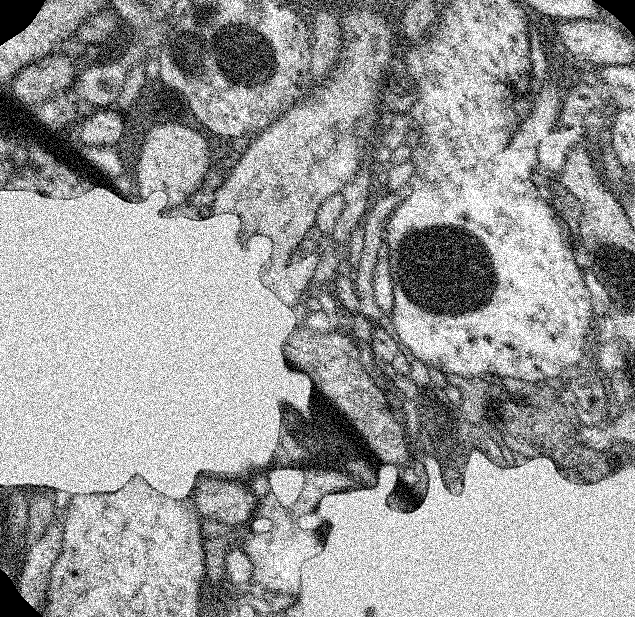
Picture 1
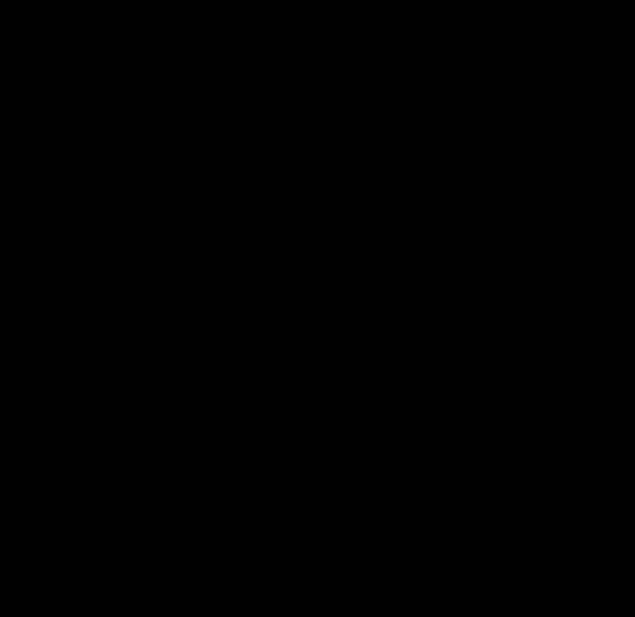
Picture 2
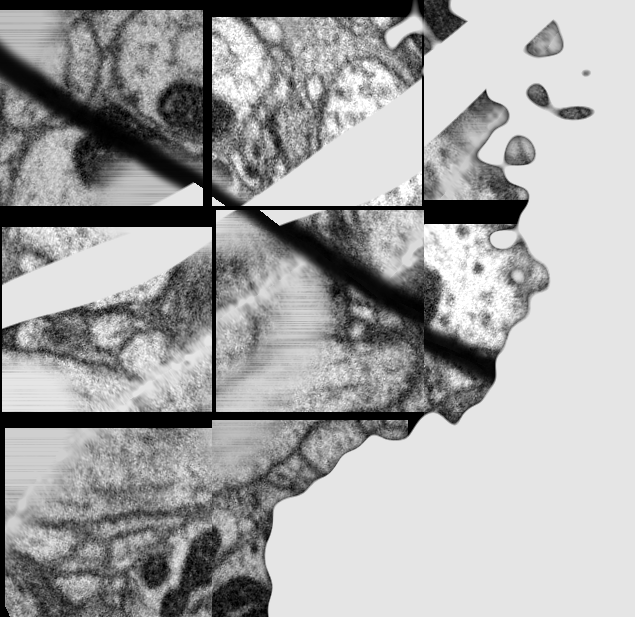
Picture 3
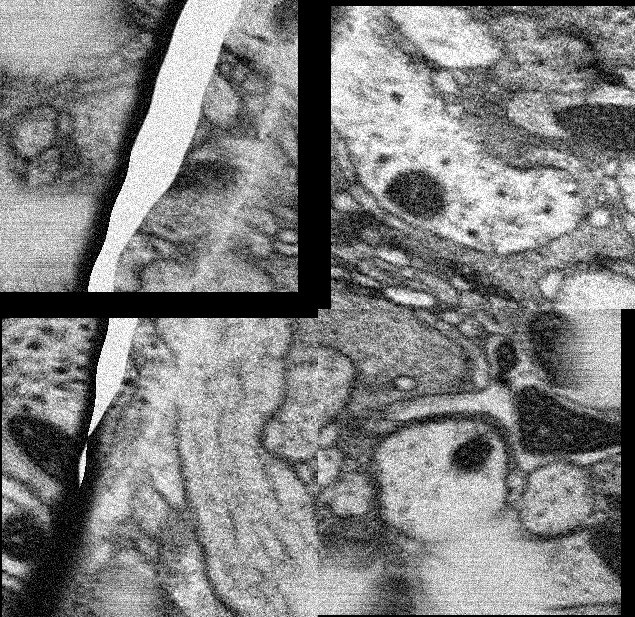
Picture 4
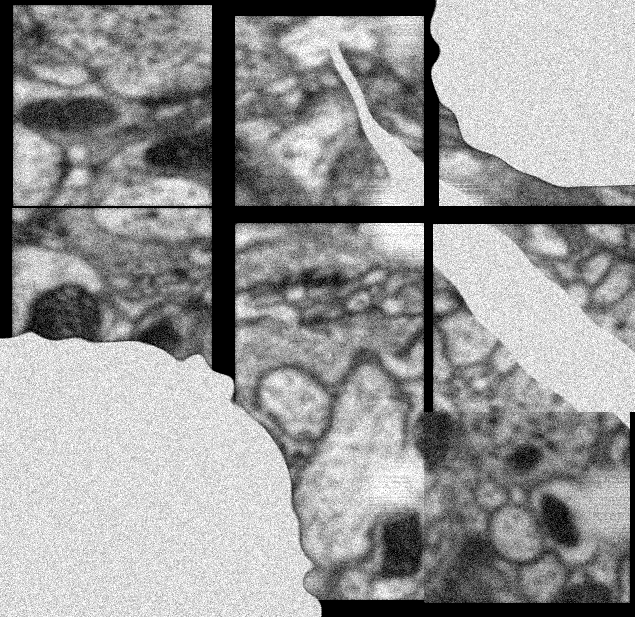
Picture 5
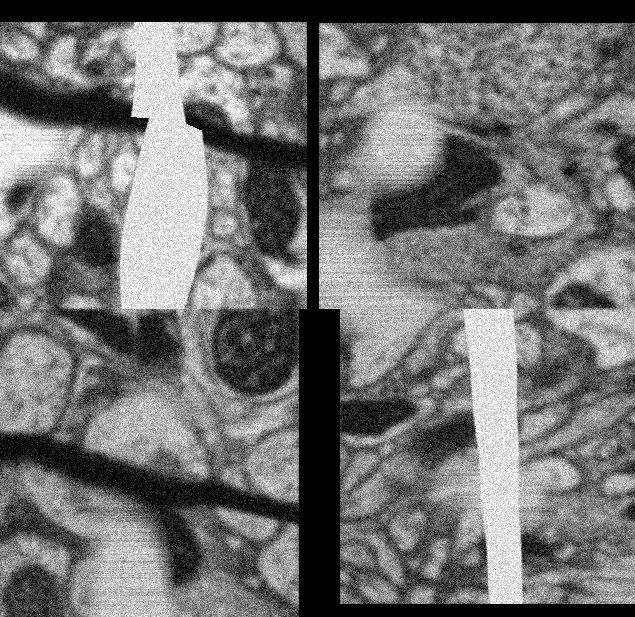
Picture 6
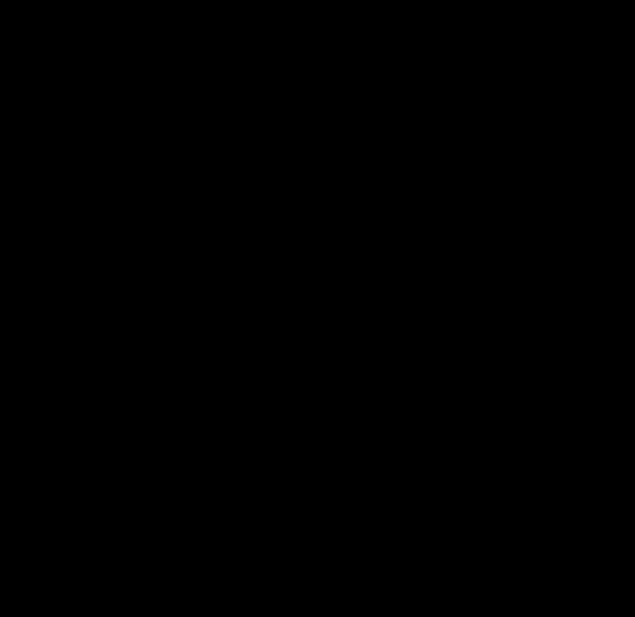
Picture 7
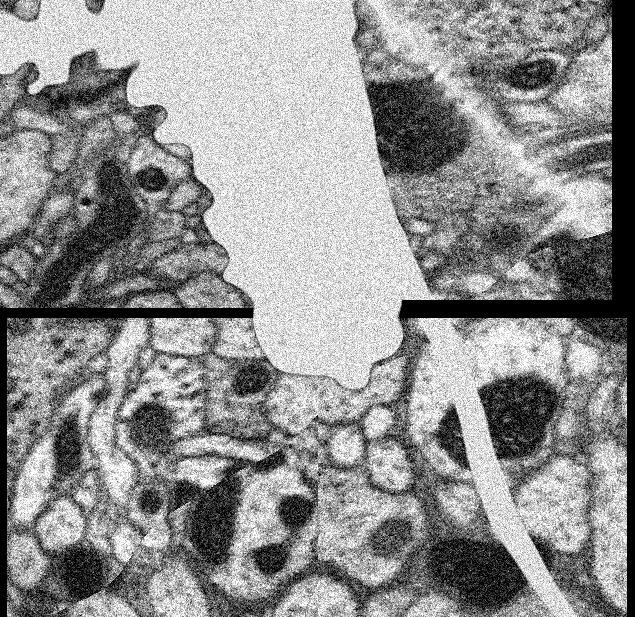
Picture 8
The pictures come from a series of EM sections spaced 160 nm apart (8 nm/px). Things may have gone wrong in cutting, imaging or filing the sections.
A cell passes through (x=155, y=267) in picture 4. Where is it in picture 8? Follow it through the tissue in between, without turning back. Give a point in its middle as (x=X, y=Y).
(x=248, y=329)

